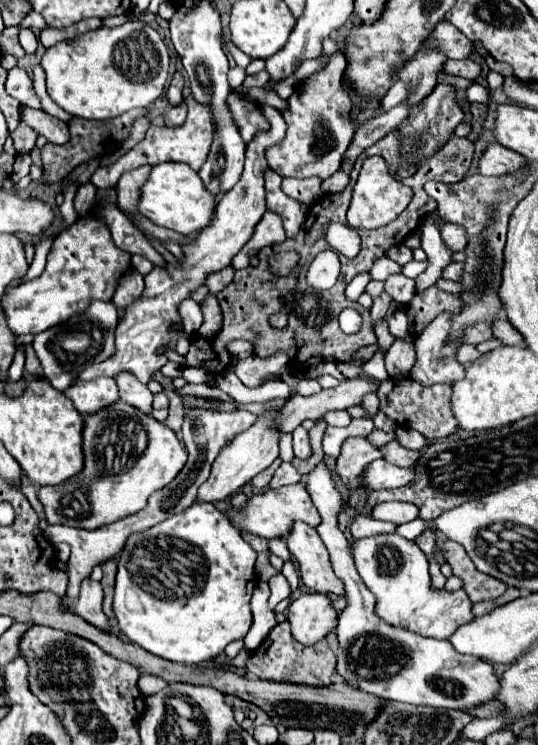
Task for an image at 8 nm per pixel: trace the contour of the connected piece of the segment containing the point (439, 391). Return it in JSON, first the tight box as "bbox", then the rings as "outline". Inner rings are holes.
{"bbox":[378,378,458,442],"outline":[[[398,378],[398,380],[388,380],[380,386],[378,390],[380,398],[380,410],[398,422],[398,426],[408,426],[418,430],[428,438],[428,442],[446,438],[448,434],[456,432],[458,424],[452,418],[450,412],[450,384],[436,384],[436,386],[420,386],[418,382],[410,378]]]}

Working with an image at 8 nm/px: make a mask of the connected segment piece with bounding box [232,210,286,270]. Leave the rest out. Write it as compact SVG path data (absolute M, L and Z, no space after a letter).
M270 210L262 216L262 220L258 222L254 236L248 240L248 244L244 244L244 248L236 254L236 258L232 258L232 266L238 268L246 268L250 264L250 258L258 254L260 248L264 246L274 246L274 244L282 244L286 240L284 234L284 224L280 220L278 214L272 214Z

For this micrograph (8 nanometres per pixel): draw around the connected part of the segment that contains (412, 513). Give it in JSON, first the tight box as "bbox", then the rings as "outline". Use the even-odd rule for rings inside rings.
{"bbox":[370,502,418,524],"outline":[[[382,502],[372,508],[370,516],[376,520],[404,524],[404,522],[410,522],[418,516],[418,508],[412,506],[410,502]]]}

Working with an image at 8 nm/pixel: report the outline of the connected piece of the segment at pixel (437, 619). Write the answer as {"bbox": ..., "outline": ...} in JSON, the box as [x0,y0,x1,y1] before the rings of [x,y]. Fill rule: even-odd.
{"bbox":[352,534,474,640],"outline":[[[378,534],[352,542],[352,554],[360,578],[376,596],[376,616],[390,626],[404,628],[426,638],[446,640],[458,626],[474,618],[470,612],[472,602],[464,590],[448,592],[432,586],[428,560],[414,542],[404,540],[398,534]]]}

